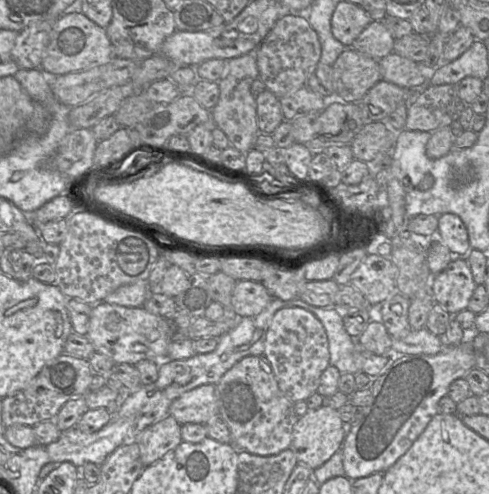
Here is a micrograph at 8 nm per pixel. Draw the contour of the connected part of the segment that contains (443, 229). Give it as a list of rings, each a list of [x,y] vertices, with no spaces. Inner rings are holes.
[[[452,213],[438,216],[436,237],[446,245],[451,252],[464,254],[470,248],[466,226],[459,216]]]

